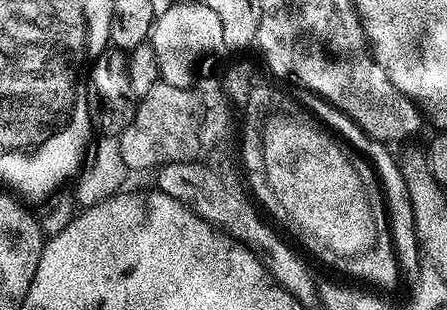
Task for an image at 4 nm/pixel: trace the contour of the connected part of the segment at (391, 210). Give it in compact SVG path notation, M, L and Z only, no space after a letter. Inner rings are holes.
M303 89L298 92L297 99L304 108L306 106L315 116L319 117L325 123L323 124L324 126L327 126L334 134L339 133L353 148L371 159L385 193L385 201L387 203L387 205L385 204L387 225L393 240L393 247L399 265L400 278L404 282L407 280L407 283L413 283L416 277L419 276L421 248L416 237L412 202L409 201L408 186L405 185L400 162L395 161L390 153L392 150L386 144L368 137L368 135L365 134L365 132L360 129L347 114L341 113L339 109L325 101L320 95L313 94L311 91Z

